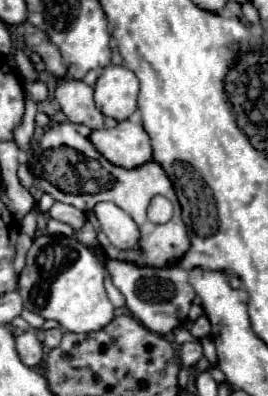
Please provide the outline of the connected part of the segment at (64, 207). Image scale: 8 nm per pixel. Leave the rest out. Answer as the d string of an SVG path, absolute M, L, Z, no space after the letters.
M55 202L55 204L51 206L49 214L51 214L51 218L55 218L55 220L61 220L61 222L71 224L75 230L79 230L79 228L83 226L83 222L85 222L85 214L83 214L81 210L77 210L75 206L65 204L65 202Z

